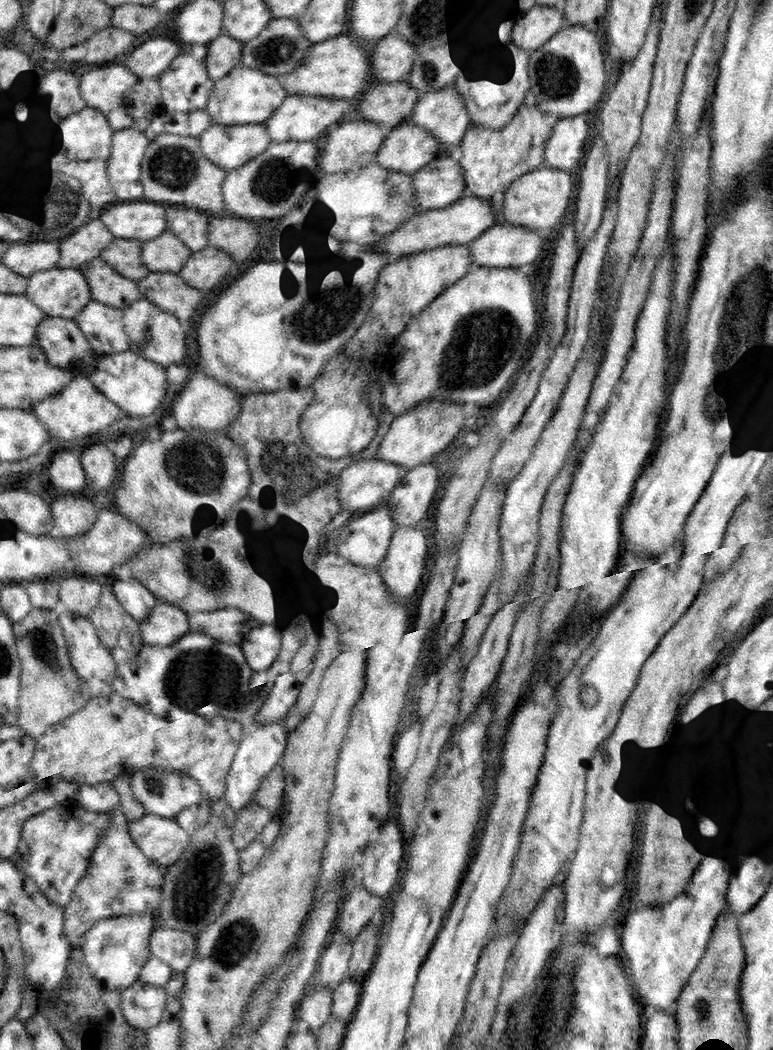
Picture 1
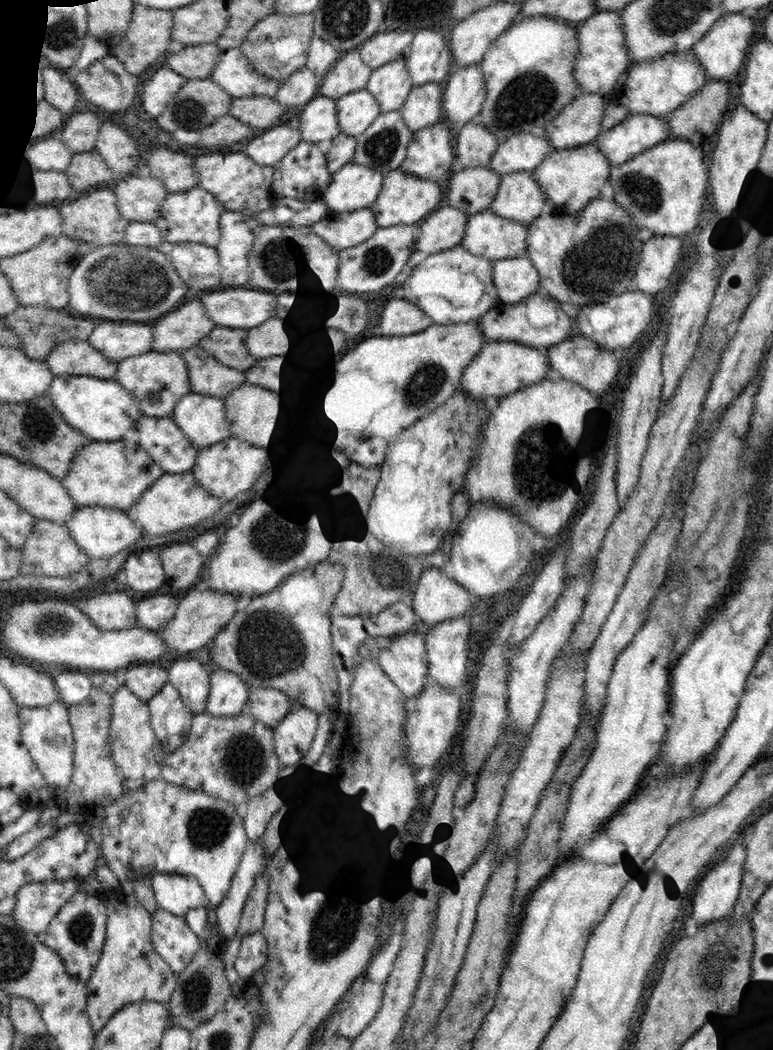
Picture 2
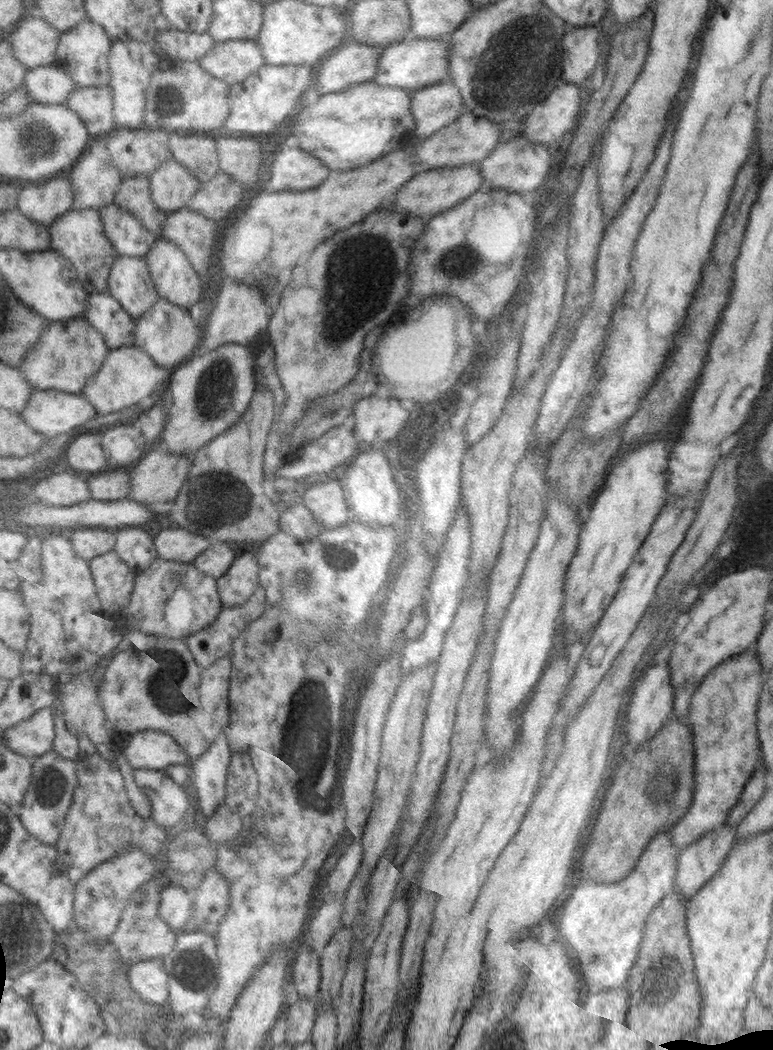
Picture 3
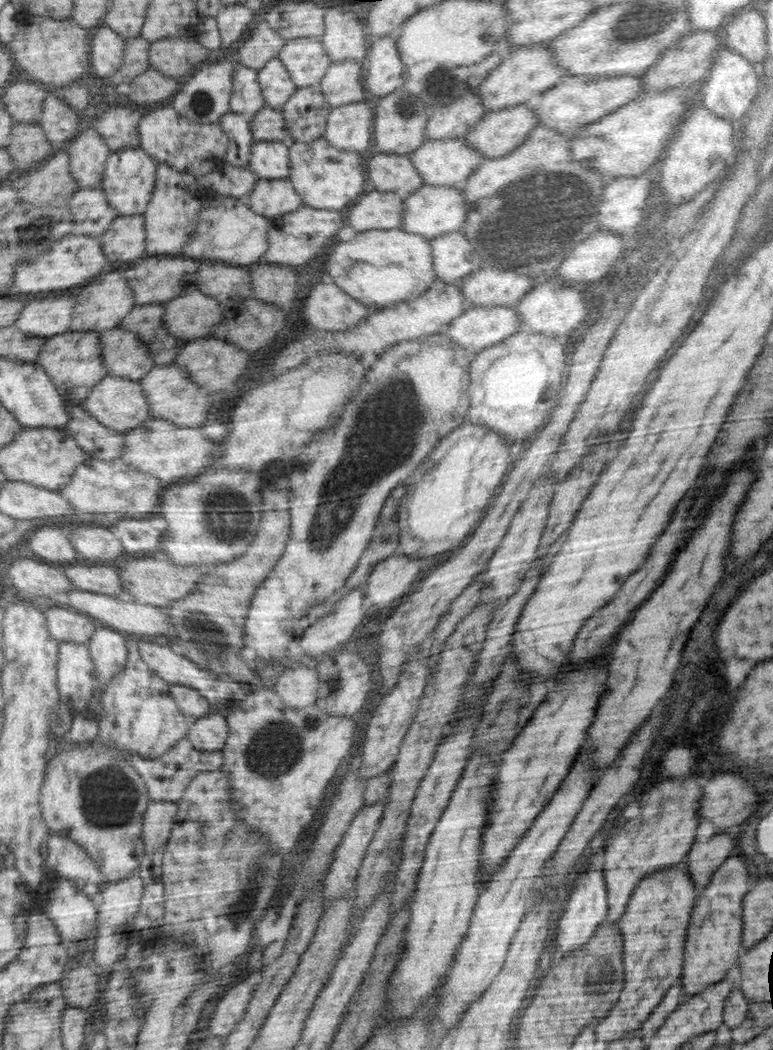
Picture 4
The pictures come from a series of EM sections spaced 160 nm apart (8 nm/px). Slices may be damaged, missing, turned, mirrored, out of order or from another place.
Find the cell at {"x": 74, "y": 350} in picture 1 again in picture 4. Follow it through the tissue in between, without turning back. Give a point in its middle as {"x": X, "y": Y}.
{"x": 103, "y": 444}

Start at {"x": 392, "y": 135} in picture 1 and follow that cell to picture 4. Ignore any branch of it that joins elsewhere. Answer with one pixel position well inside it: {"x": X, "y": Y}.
{"x": 437, "y": 210}

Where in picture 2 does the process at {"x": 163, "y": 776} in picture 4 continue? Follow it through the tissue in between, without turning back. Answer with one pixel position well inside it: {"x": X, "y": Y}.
{"x": 257, "y": 814}

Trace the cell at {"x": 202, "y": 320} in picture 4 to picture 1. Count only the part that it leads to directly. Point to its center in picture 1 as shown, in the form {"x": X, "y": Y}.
{"x": 165, "y": 255}

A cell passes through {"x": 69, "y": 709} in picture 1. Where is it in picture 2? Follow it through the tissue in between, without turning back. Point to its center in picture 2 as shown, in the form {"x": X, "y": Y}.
{"x": 96, "y": 781}

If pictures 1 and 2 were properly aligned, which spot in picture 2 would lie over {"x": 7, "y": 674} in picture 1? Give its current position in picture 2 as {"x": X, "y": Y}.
{"x": 70, "y": 758}

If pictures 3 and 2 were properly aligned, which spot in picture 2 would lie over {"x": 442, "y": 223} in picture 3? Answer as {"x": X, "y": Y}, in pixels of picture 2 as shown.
{"x": 528, "y": 394}

